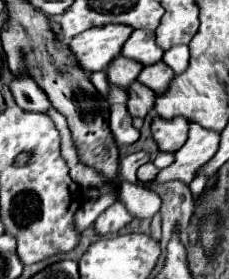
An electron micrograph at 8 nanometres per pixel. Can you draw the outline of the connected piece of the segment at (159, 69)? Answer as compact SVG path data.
M157 61L153 65L143 67L143 71L139 73L137 81L147 85L149 89L153 89L157 95L163 95L163 91L167 91L167 87L169 87L173 77L175 77L173 69L169 69L163 61Z

